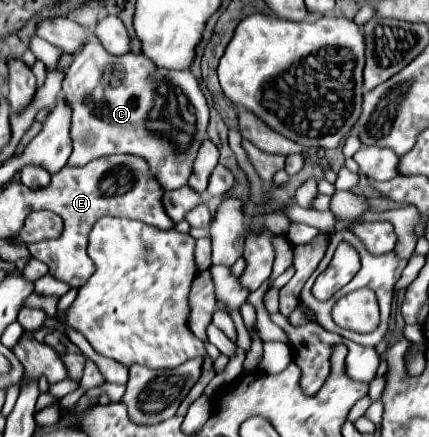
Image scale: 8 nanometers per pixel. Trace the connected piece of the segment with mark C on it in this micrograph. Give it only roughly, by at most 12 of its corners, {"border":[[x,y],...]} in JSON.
{"border":[[50,18],[66,52],[72,154],[148,160],[180,188],[206,140],[208,104],[184,70],[114,56]]}

